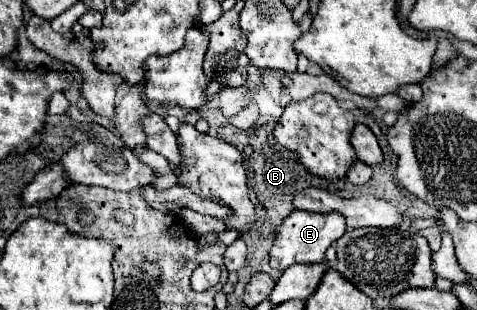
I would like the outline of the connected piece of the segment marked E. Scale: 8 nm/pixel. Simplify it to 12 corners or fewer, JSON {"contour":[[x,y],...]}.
{"contour":[[290,213],[270,267],[320,263],[346,233],[340,213]]}

